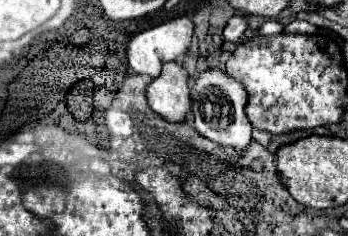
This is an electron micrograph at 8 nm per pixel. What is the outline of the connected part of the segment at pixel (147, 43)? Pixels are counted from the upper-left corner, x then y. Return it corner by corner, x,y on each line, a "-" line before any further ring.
178,16
172,18
164,24
158,24
154,28
142,30
138,34
132,36
132,40
128,42
126,48
126,56
128,56
128,64
136,74
146,74
146,76
158,76
158,72
162,70
162,64
168,60
180,60
188,48
190,48
190,40
194,34
194,24
188,16

